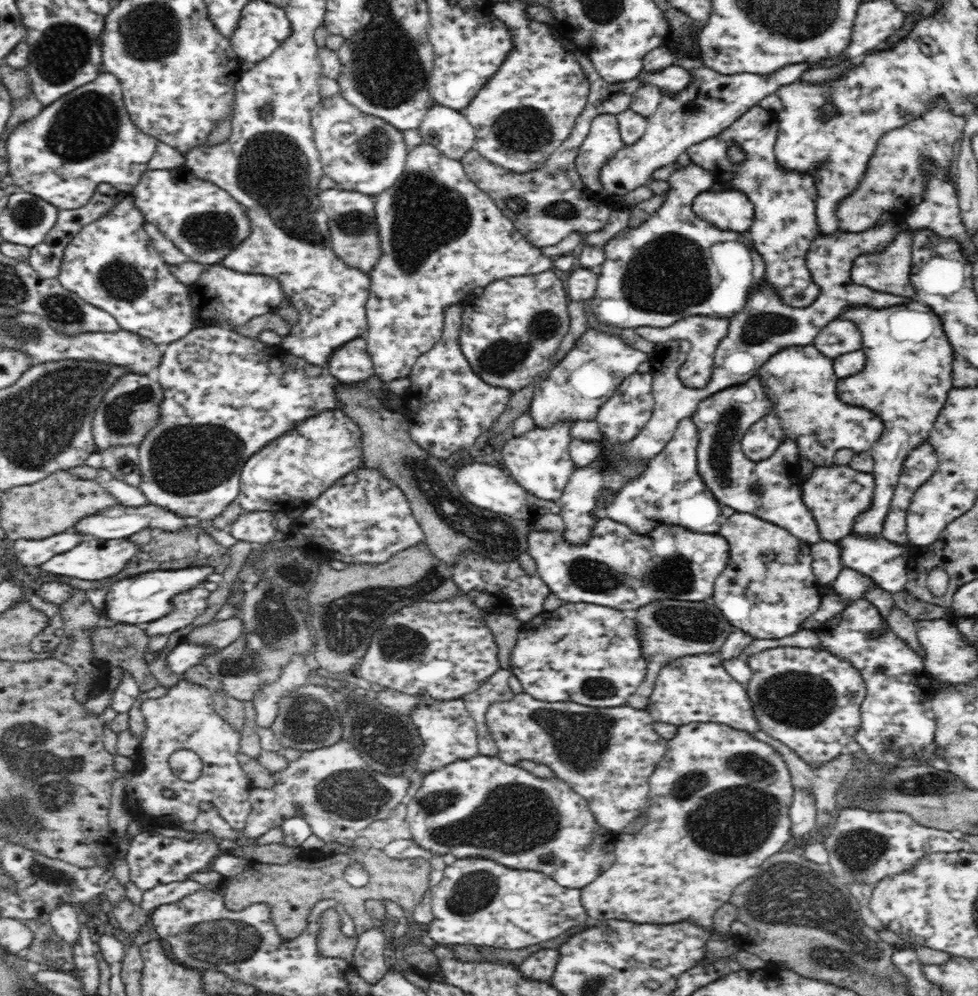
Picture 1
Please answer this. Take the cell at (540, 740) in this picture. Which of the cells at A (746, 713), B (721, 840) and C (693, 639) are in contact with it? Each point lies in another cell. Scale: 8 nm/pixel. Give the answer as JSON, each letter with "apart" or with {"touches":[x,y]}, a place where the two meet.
{"A":{"touches":[650,714]},"B":{"touches":[649,775]},"C":{"touches":[634,707]}}

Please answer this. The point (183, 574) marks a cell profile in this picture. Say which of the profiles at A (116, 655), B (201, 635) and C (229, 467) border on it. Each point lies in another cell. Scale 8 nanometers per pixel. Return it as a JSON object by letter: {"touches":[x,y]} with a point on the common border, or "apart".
{"A":{"touches":[126,624]},"B":"apart","C":"apart"}

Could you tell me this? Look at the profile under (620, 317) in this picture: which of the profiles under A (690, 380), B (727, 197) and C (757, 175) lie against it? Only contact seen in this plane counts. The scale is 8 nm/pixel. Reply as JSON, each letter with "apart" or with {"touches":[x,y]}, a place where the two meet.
{"A":{"touches":[681,319]},"B":{"touches":[707,221]},"C":{"touches":[699,166]}}

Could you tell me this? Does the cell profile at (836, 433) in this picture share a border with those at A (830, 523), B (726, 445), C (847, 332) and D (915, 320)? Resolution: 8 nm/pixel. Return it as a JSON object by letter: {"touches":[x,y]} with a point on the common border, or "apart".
{"A":{"touches":[825,466]},"B":{"touches":[757,421]},"C":{"touches":[820,352]},"D":{"touches":[863,407]}}

